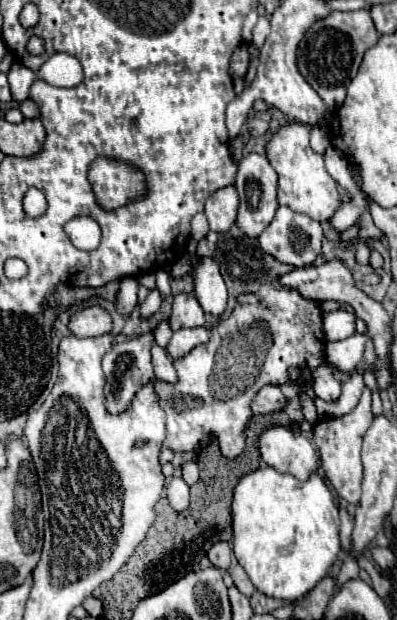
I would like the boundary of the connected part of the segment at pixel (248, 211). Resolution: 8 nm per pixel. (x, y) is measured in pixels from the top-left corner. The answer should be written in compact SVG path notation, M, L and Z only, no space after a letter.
M238 134L234 138L234 142L230 144L232 148L232 154L238 162L238 178L236 178L236 190L238 190L238 196L240 196L240 206L238 206L238 228L250 236L250 238L256 238L264 232L264 228L272 222L276 210L278 210L278 200L276 200L276 172L274 168L270 166L268 158L264 156L256 156L256 154L250 154L250 156L242 156L242 136Z

